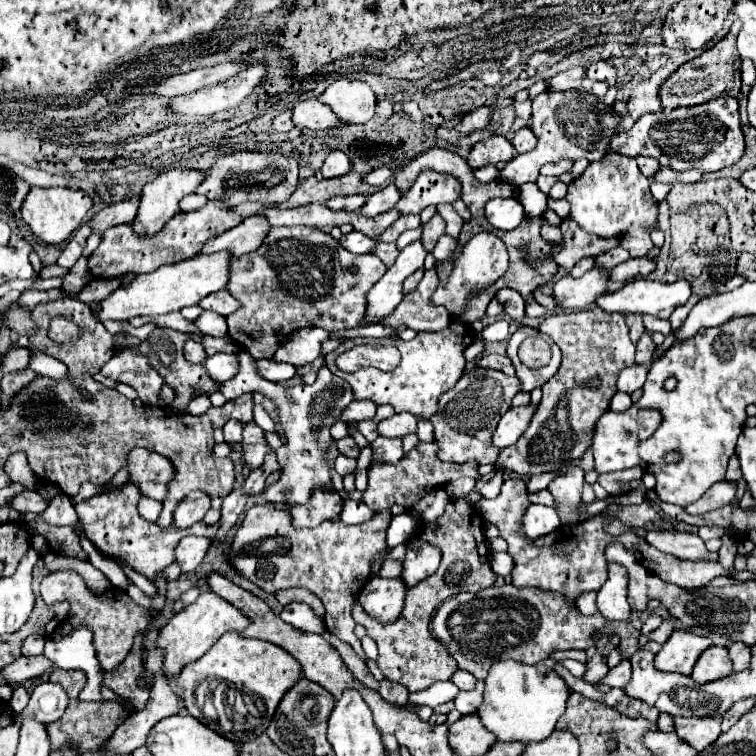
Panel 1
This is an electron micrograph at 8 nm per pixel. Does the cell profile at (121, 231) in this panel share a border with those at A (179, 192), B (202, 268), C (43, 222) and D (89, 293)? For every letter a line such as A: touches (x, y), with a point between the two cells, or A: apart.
A: touches (156, 231)
B: touches (169, 264)
C: apart
D: touches (107, 278)

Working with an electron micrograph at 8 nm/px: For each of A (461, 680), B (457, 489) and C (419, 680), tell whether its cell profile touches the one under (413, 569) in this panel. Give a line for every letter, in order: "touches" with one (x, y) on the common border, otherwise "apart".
A: apart
B: apart
C: touches (439, 562)

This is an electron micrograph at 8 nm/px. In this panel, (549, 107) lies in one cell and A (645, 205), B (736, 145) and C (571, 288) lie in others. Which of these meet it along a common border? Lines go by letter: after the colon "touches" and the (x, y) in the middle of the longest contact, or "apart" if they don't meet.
A: touches (600, 159)
B: touches (610, 141)
C: apart

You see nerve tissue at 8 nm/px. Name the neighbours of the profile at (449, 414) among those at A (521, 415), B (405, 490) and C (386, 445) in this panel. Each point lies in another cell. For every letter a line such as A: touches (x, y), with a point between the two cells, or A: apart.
A: touches (495, 430)
B: touches (453, 461)
C: apart

